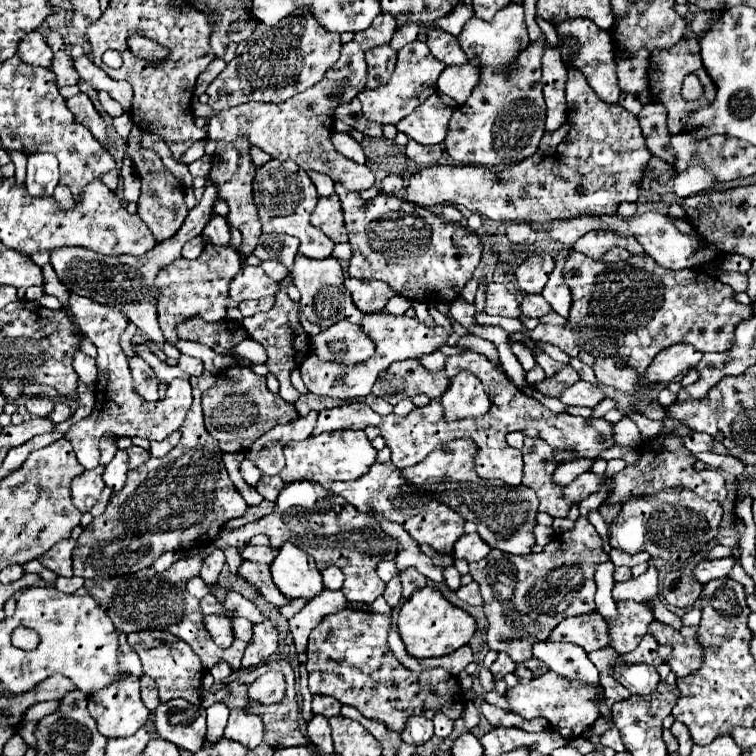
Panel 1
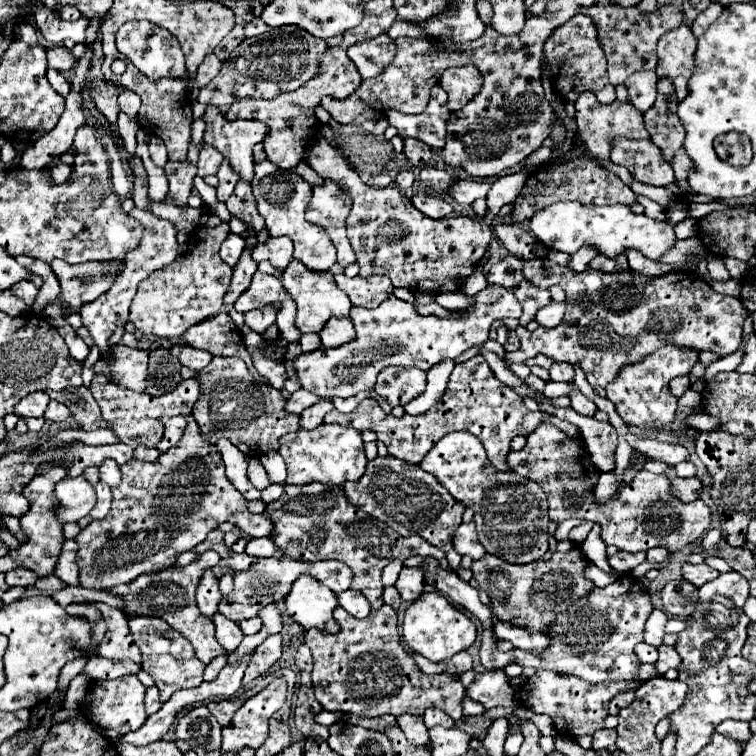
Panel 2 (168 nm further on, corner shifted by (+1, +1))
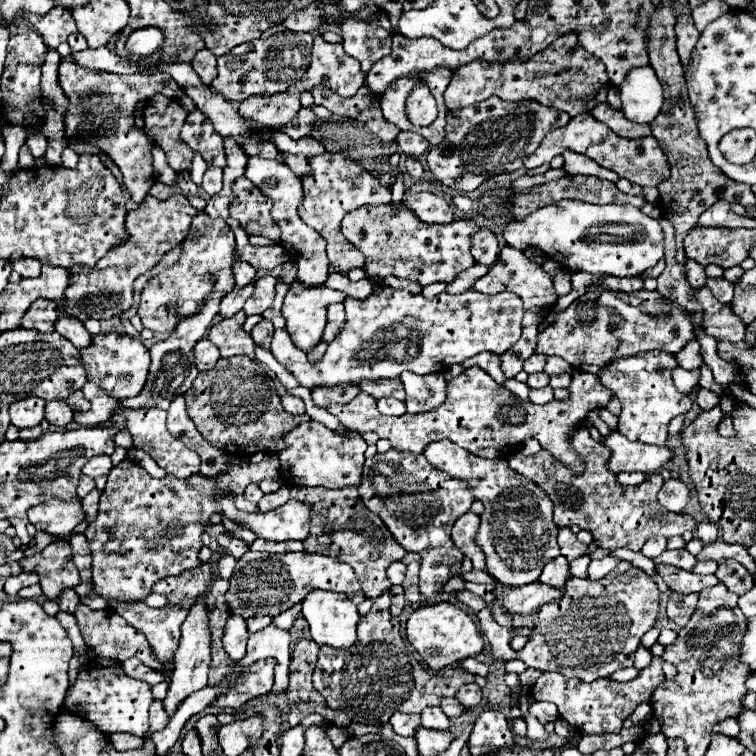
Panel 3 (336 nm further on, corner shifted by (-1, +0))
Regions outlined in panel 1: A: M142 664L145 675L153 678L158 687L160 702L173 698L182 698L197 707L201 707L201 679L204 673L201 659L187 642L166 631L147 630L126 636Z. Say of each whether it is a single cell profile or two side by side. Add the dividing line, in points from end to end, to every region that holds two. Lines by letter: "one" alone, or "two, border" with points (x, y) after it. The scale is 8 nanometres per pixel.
A: one

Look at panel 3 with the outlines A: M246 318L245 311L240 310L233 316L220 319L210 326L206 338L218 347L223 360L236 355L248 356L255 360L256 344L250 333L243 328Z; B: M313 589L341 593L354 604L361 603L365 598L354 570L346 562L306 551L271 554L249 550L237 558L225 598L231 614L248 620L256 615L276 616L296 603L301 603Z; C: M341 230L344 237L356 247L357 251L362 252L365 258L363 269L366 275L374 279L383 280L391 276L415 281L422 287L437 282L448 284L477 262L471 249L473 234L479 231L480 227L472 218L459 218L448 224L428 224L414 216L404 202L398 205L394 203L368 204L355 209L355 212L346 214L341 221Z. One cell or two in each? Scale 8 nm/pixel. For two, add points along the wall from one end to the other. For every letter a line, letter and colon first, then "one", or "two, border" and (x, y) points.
A: one
B: one
C: one

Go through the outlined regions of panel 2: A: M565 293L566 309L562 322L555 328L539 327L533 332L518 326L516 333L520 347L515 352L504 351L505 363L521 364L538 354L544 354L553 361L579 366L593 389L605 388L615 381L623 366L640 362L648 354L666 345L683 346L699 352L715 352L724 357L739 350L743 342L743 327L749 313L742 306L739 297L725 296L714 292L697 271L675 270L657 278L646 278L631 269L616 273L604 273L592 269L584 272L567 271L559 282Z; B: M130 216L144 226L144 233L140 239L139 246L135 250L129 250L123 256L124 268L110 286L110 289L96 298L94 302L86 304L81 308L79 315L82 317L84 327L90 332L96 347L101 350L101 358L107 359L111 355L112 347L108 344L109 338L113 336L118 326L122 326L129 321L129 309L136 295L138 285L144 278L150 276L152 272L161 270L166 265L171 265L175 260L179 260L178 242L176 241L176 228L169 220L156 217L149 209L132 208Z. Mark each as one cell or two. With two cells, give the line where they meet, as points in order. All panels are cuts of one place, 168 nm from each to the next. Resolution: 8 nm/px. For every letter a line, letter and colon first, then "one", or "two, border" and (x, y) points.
A: one
B: one

